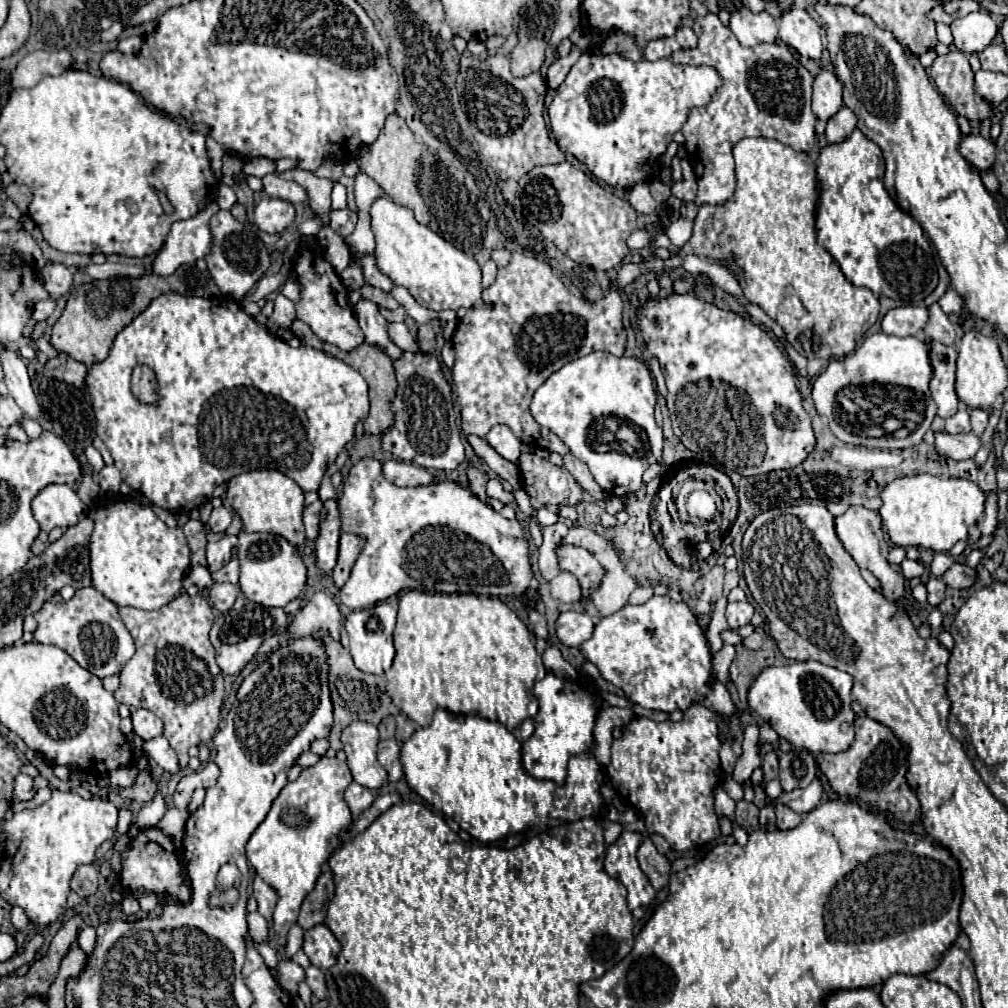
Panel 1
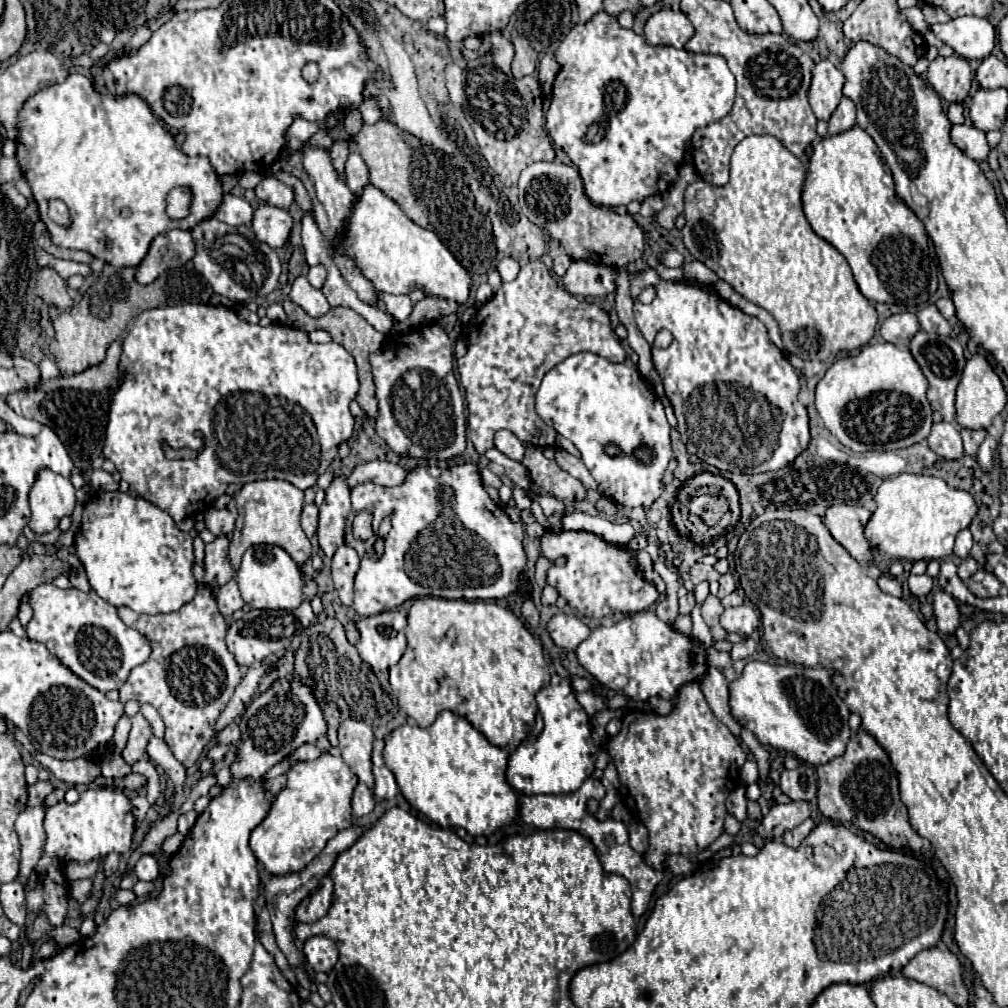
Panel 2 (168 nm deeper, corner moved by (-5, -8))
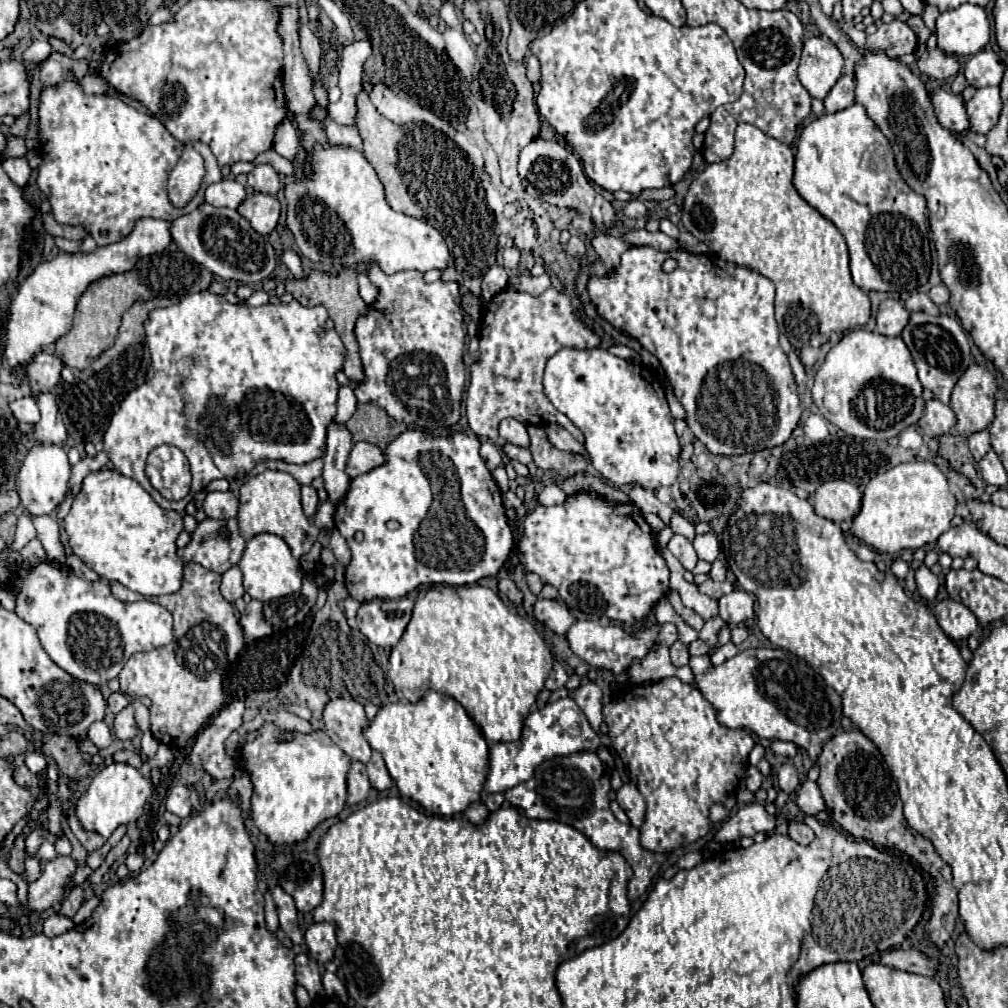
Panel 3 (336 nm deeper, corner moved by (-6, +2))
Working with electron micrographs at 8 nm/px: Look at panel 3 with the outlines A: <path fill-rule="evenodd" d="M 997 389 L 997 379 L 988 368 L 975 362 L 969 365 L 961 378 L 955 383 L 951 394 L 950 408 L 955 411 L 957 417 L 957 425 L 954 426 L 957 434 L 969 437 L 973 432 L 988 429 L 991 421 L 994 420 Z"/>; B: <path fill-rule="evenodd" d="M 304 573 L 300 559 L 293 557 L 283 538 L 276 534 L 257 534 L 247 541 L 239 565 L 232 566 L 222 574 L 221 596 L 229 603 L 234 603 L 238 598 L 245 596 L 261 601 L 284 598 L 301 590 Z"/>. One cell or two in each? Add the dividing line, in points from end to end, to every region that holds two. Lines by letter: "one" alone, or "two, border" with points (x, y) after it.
A: one
B: two, border (238, 565), (241, 572), (242, 587), (246, 595)

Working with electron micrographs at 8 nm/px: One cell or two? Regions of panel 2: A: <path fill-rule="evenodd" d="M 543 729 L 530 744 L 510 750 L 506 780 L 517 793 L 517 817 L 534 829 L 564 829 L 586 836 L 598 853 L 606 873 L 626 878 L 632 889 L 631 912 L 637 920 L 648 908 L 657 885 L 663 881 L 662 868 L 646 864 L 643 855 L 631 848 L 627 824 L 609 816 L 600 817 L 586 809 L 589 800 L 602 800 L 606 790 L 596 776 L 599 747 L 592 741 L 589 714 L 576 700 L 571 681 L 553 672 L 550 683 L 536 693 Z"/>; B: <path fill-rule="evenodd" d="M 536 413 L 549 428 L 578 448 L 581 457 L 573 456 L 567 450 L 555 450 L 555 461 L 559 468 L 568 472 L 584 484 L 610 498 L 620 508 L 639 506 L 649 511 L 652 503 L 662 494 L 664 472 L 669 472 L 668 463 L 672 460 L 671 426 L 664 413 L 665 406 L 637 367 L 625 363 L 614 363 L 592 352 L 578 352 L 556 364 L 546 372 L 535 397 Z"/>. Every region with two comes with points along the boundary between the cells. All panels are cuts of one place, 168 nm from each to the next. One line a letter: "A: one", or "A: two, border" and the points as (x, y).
A: two, border (595, 775), (589, 776), (576, 789), (564, 794), (518, 794)
B: two, border (581, 457), (582, 463), (597, 484), (597, 489)

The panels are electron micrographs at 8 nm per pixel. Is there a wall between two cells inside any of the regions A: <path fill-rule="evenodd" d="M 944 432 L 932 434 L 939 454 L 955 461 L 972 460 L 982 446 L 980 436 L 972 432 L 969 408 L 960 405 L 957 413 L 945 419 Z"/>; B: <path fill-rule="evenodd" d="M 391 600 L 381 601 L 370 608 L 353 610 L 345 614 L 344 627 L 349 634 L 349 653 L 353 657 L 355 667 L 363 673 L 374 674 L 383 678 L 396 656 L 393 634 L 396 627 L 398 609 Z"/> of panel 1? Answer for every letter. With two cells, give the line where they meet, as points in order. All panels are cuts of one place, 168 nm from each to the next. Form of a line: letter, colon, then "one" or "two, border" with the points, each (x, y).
A: two, border (971, 431), (959, 433), (944, 432)
B: one

